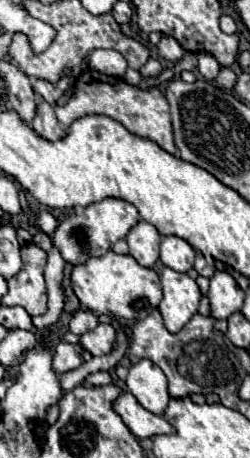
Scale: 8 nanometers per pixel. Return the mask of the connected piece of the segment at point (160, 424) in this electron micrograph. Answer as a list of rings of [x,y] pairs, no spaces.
[[[122,393],[122,397],[116,399],[114,409],[138,441],[152,439],[156,435],[172,435],[172,431],[176,431],[162,415],[146,411],[132,393]]]

